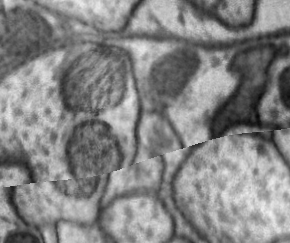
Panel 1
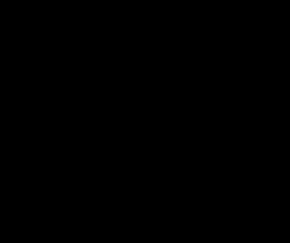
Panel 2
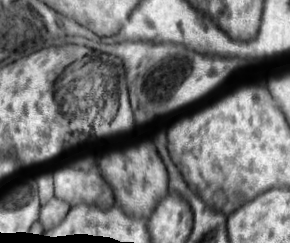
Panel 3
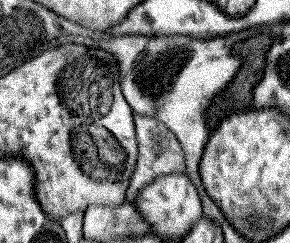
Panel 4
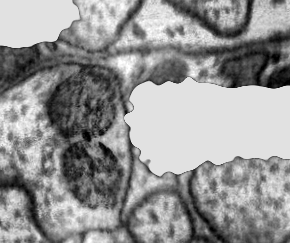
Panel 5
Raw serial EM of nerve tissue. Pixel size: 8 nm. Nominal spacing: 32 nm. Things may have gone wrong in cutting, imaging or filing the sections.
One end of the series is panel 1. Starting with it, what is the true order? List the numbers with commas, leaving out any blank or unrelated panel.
1, 3, 5, 4

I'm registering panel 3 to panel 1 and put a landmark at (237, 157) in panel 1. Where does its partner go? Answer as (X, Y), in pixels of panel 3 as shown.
(231, 108)

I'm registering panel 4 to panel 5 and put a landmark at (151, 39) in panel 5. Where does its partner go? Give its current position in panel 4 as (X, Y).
(162, 27)

